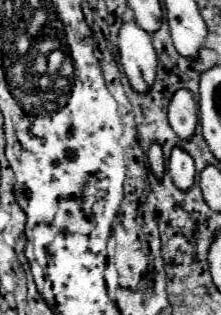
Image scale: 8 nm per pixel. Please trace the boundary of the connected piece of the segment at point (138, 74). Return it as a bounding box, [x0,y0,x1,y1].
[119,18,157,92]

